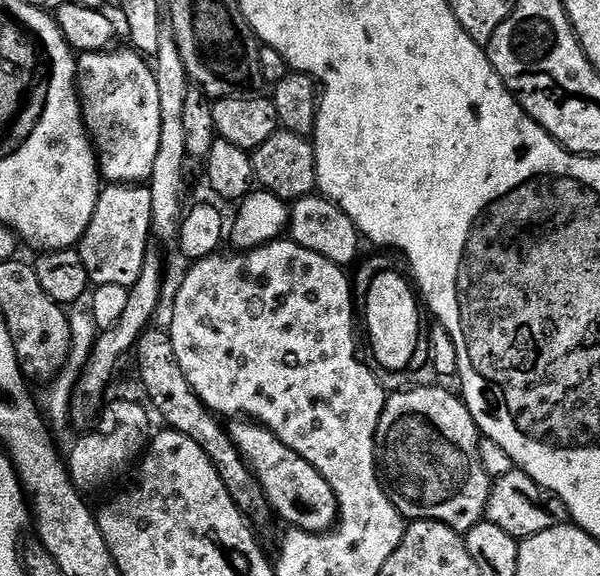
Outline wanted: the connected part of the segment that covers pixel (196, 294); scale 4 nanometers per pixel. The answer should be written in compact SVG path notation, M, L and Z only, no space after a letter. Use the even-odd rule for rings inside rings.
M279 237L265 243L263 247L234 254L238 255L232 256L231 259L221 259L221 254L215 253L206 259L197 260L191 266L194 268L183 277L182 284L174 295L174 312L170 315L168 334L180 369L184 369L184 375L188 377L192 389L207 407L222 417L225 415L251 417L263 426L269 427L280 441L284 441L284 445L288 445L296 454L307 459L330 482L332 489L338 494L338 522L334 529L334 539L342 539L342 535L346 535L346 543L350 543L350 551L354 551L354 543L358 543L358 551L362 551L362 555L392 557L392 553L396 553L404 537L408 523L402 512L398 510L398 504L392 498L380 474L378 426L382 420L388 391L382 388L381 381L358 360L358 347L354 344L354 295L350 292L350 279L346 276L347 272L331 259L326 259L312 249L304 249L289 237ZM382 539L386 539L386 543L394 539L397 547L386 547Z

